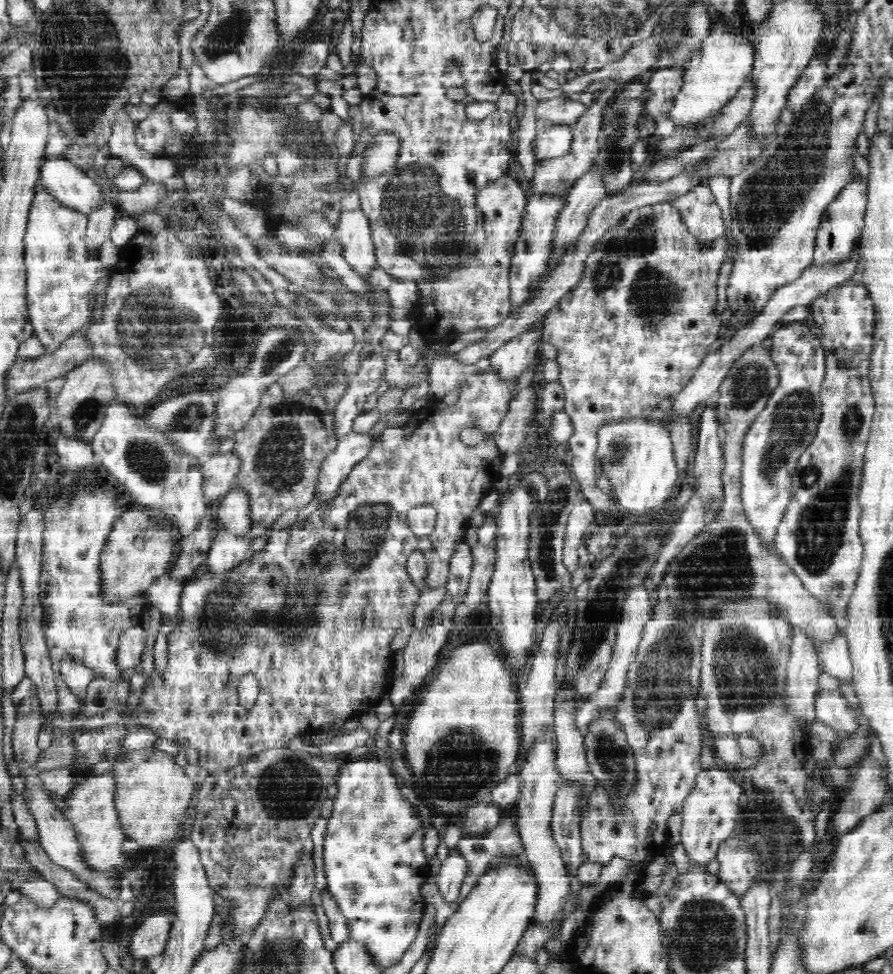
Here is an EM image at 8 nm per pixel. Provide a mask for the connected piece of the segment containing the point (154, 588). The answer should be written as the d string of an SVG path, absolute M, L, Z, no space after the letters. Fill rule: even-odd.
M164 575L145 592L149 605L158 607L166 622L174 628L179 625L182 591L182 585L173 582L168 575Z

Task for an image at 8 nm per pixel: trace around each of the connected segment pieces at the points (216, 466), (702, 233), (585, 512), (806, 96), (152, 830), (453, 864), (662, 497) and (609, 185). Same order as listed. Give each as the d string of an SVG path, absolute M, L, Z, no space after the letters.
M213 455L200 466L202 474L202 493L204 501L215 505L233 488L232 482L236 479L238 460L232 455Z
M700 184L672 203L681 210L683 221L697 241L707 245L724 235L722 210L709 186Z
M580 498L571 508L564 532L563 560L570 573L574 573L580 566L582 540L587 534L590 524L597 521L598 515L592 504Z
M812 59L804 69L798 83L789 91L786 109L796 116L801 112L804 105L809 103L814 94L823 86L826 80L827 64L820 59Z
M155 745L140 750L123 750L118 755L121 759L116 759L107 772L114 779L114 809L120 821L120 828L126 838L135 840L142 846L154 846L156 842L170 846L176 841L178 825L188 807L192 792L197 788L196 783L184 773L184 769L176 763L174 757L164 750L156 749Z
M450 850L450 854L435 875L440 894L448 904L458 902L465 876L466 859L458 853L458 850Z
M648 417L602 427L597 461L602 461L602 475L614 484L620 505L632 515L652 516L660 512L680 483L669 433Z
M643 77L632 78L632 81L620 83L604 96L605 106L600 114L600 130L598 132L598 150L592 158L592 171L600 173L600 181L604 187L604 196L612 196L632 184L632 148L640 142L638 122L645 108L644 92L647 90Z

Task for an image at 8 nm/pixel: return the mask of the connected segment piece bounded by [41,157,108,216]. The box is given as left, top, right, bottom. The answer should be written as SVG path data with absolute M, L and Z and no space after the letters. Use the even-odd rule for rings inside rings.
M58 157L41 166L43 185L68 208L88 216L108 201L94 174L88 174Z

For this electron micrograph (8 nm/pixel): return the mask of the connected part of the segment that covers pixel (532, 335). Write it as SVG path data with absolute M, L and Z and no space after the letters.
M542 316L534 320L524 332L508 338L490 355L491 366L504 378L521 375L533 359L539 358L538 342L543 338L544 319L545 316Z

